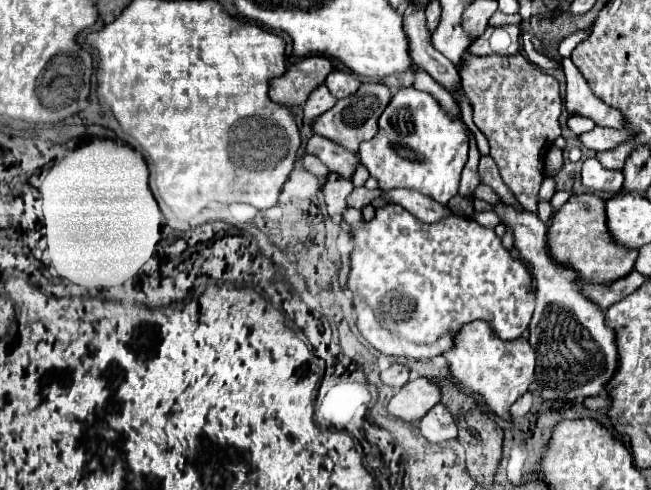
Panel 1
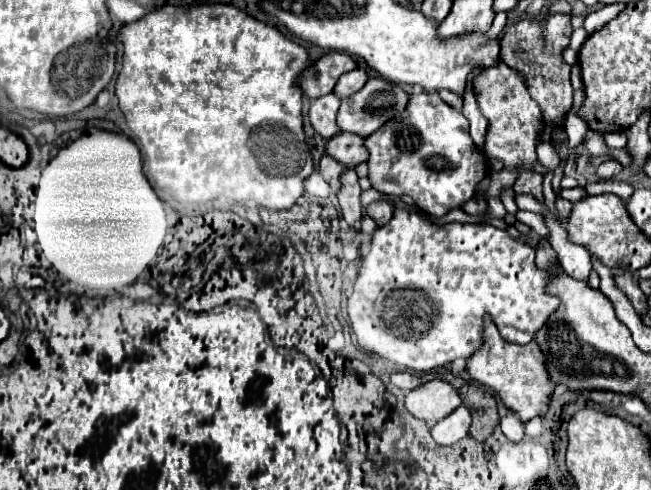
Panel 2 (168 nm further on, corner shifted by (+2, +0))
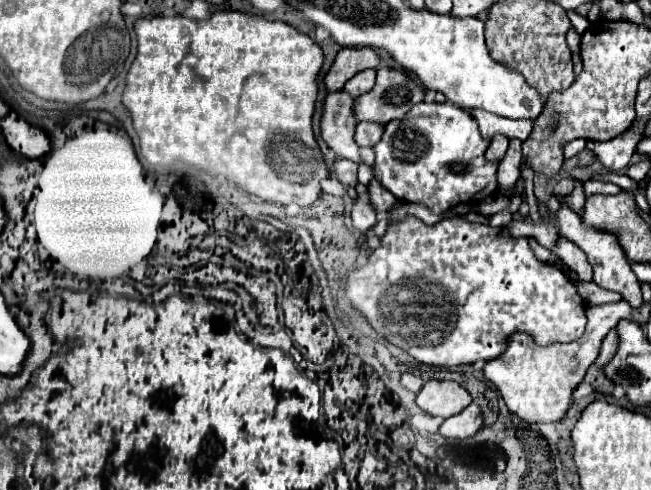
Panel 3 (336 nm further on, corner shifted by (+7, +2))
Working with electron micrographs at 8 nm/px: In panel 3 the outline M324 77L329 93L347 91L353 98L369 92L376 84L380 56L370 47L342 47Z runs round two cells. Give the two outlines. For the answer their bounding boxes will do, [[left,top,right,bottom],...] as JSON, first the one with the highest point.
[[323,47,380,93],[344,69,376,98]]

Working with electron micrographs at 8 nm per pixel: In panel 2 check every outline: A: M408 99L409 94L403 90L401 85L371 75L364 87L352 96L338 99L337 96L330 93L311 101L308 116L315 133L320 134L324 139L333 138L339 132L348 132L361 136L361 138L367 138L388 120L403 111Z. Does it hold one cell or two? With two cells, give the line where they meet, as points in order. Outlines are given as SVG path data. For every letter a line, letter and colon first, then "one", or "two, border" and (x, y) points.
A: two, border (341, 99), (335, 115), (335, 124), (339, 131)

